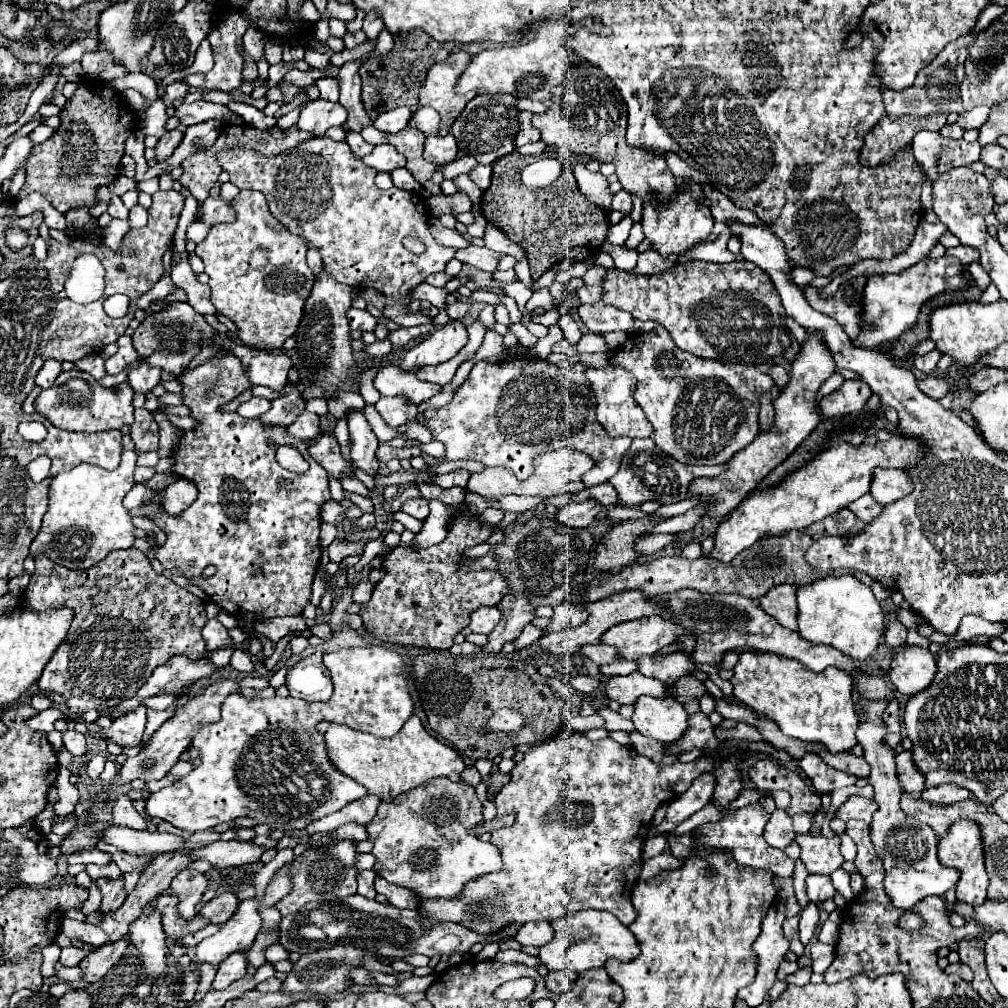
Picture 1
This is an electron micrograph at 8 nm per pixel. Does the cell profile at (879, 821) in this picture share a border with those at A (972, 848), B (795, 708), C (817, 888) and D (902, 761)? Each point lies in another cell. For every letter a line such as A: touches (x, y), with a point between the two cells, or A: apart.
A: touches (945, 865)
B: touches (855, 733)
C: apart
D: touches (896, 772)

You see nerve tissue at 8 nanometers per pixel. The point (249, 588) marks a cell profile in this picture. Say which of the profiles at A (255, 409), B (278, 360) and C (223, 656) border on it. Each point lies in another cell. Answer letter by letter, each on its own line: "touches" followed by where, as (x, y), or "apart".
A: touches (246, 417)
B: touches (240, 363)
C: apart

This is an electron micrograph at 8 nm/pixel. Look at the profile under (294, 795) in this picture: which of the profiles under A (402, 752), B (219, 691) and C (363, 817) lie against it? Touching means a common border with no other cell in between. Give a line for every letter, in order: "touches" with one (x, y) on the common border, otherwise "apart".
A: touches (357, 730)
B: touches (214, 722)
C: touches (335, 811)

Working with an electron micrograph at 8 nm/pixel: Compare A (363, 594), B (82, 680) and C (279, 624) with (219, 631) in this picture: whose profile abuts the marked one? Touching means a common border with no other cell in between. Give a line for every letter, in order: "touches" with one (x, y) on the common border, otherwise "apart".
A: apart
B: touches (203, 639)
C: apart

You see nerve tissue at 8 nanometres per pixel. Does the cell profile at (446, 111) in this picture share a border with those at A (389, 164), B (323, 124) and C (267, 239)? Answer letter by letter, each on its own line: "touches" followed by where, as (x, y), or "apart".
A: apart
B: apart
C: apart

